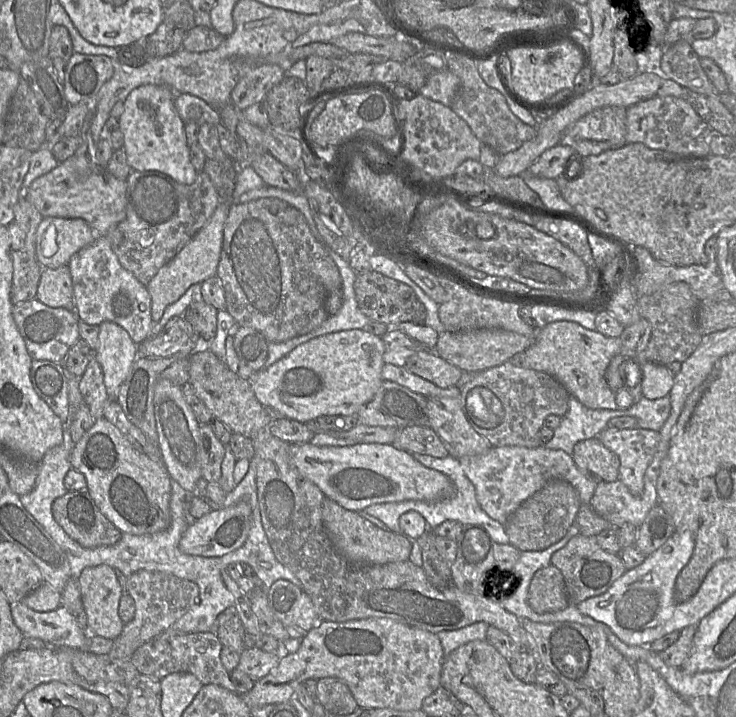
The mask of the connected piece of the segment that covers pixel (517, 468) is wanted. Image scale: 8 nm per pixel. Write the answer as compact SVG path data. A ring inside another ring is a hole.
M544 445L536 448L491 447L483 454L464 456L459 462L475 487L476 499L481 508L503 525L524 501L550 480L561 479L569 482L576 489L582 505L590 505L597 485L597 482L580 471L571 455L563 450L546 448Z

